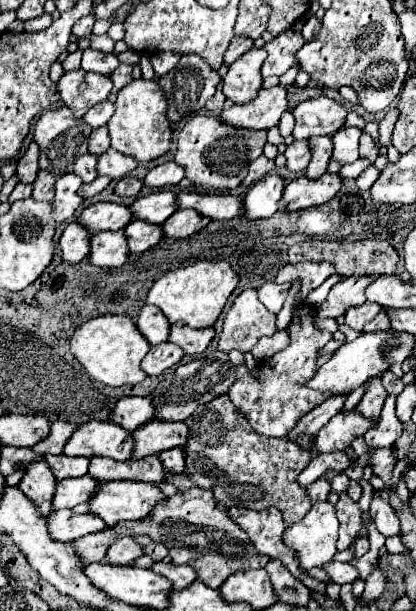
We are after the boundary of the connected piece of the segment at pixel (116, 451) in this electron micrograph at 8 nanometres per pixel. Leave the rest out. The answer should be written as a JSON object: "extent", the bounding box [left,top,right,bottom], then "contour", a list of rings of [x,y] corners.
{"extent":[65,421,135,461],"contour":[[[103,421],[81,425],[65,447],[65,455],[81,457],[109,457],[115,461],[129,461],[135,449],[131,431]]]}

